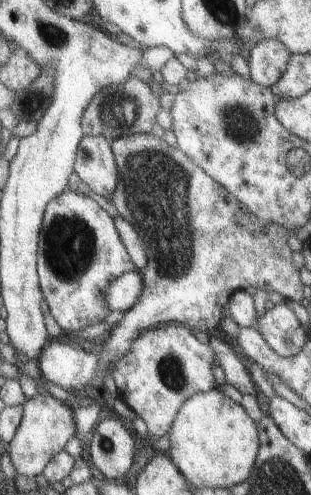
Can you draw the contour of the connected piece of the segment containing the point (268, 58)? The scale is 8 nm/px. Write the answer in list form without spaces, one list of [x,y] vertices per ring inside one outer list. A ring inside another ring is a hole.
[[[276,38],[261,40],[249,56],[251,78],[265,87],[273,87],[288,66],[292,52]]]

